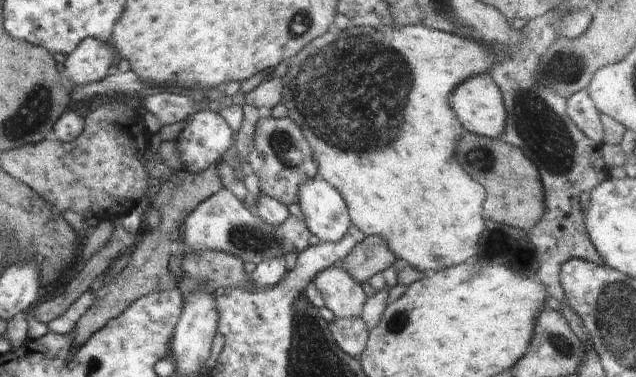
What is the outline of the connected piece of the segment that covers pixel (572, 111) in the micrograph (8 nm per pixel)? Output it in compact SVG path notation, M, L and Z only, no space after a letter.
M585 90L574 93L566 98L566 115L568 119L596 145L602 145L604 140L603 125L600 113L596 110L592 99Z

